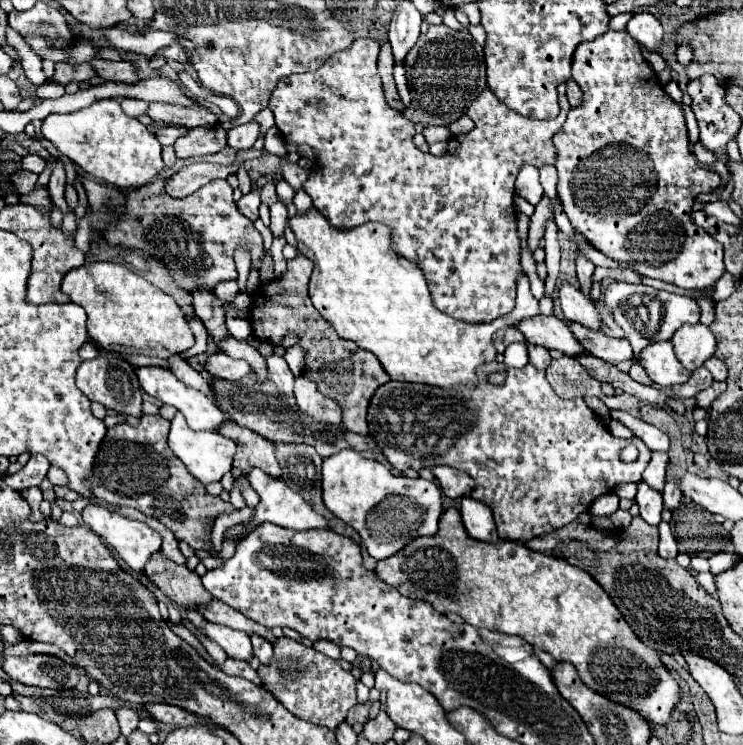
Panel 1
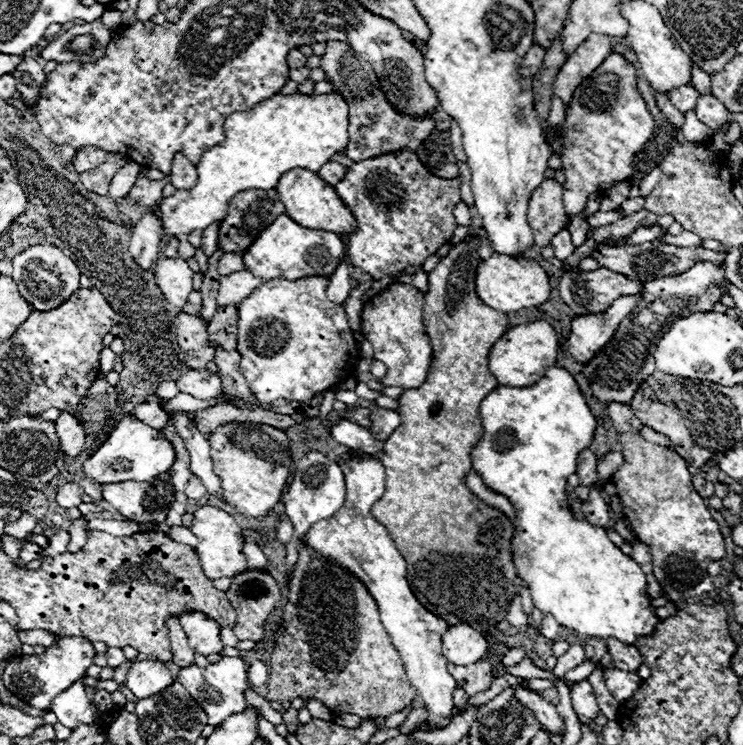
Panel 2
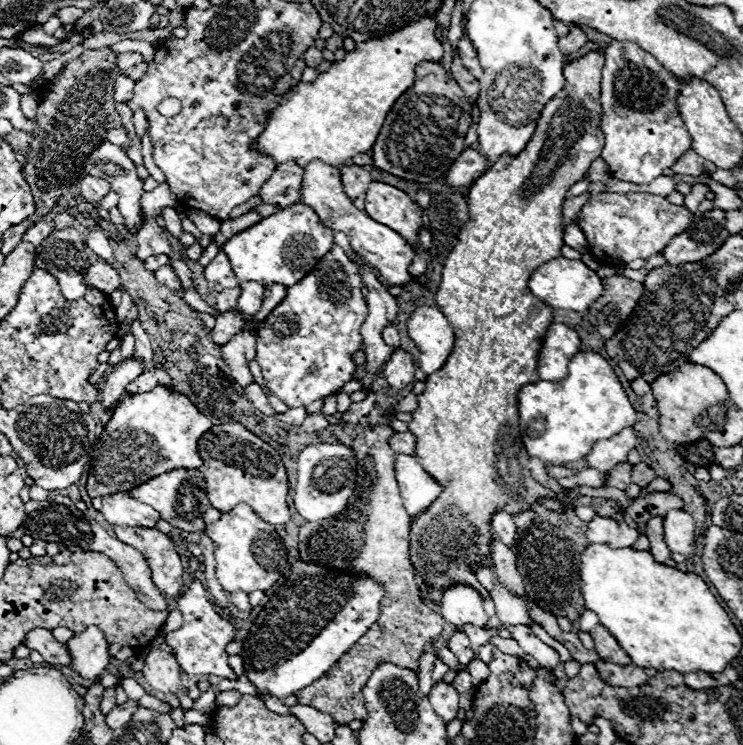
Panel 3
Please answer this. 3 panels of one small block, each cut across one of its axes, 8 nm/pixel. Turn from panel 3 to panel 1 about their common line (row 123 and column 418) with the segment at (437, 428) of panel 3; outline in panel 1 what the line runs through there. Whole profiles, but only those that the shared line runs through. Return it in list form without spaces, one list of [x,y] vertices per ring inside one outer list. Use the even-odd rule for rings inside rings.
[[[448,508],[440,518],[440,530],[436,536],[420,536],[412,540],[402,552],[380,560],[376,564],[376,576],[396,588],[402,596],[424,600],[434,606],[440,614],[460,614],[466,624],[476,628],[492,628],[504,634],[516,634],[532,646],[552,654],[556,662],[570,662],[576,666],[580,680],[594,692],[608,696],[612,702],[636,710],[650,722],[650,726],[666,726],[672,710],[680,702],[680,686],[662,664],[658,652],[652,652],[634,630],[622,618],[620,610],[608,598],[604,588],[582,568],[568,564],[566,560],[534,552],[524,544],[512,540],[500,540],[502,544],[484,544],[472,540],[460,520],[456,508]]]

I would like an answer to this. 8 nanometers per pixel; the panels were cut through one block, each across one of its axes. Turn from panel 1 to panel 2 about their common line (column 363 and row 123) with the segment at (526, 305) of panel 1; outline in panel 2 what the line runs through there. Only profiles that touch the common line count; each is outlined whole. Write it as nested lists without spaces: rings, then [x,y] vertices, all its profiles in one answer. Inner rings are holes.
[[[276,94],[262,104],[256,104],[252,110],[246,112],[234,112],[226,118],[224,124],[226,140],[210,150],[206,150],[196,166],[198,180],[194,188],[190,190],[176,190],[174,196],[162,198],[158,202],[156,216],[162,222],[162,232],[166,238],[184,238],[180,234],[190,234],[198,228],[208,228],[214,222],[220,222],[226,216],[228,200],[242,192],[242,190],[268,190],[278,184],[278,178],[292,170],[292,168],[308,168],[312,172],[318,172],[336,152],[342,152],[348,144],[348,104],[338,94],[320,94],[320,96],[308,96],[308,94],[290,94],[282,96]]]

